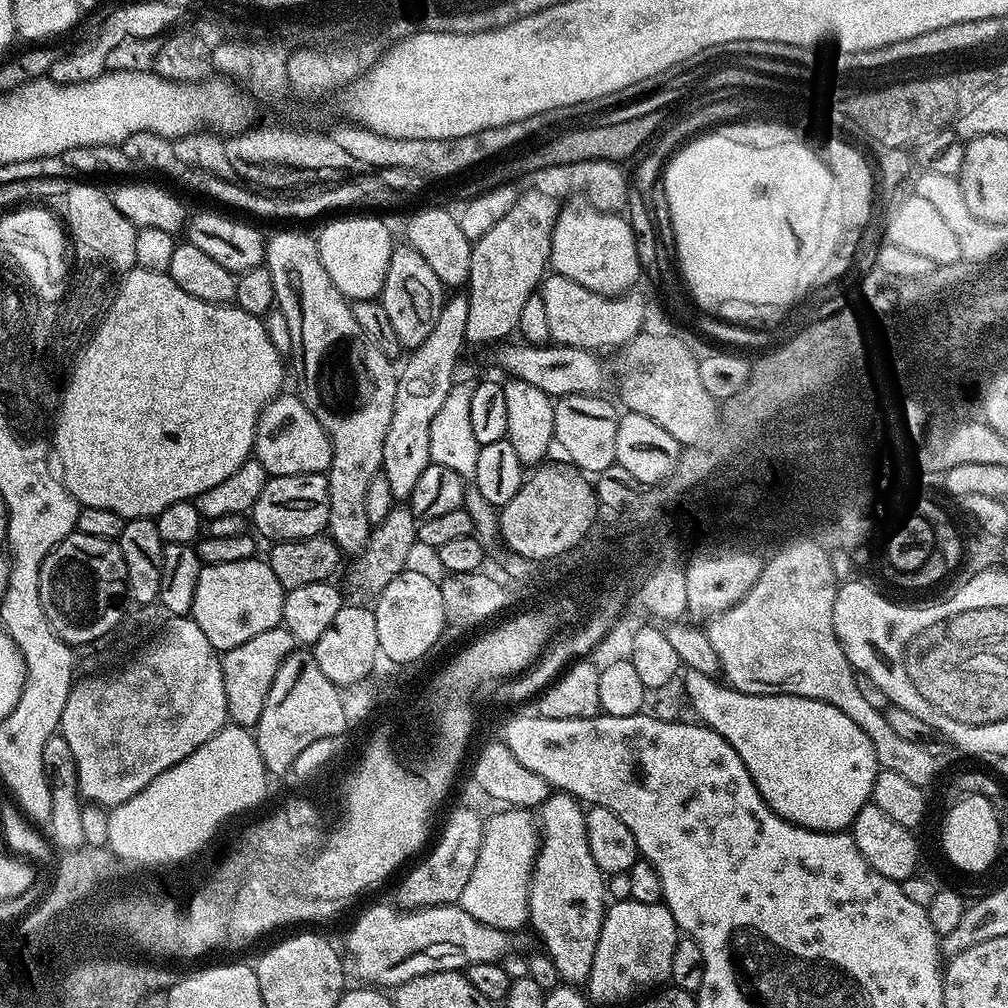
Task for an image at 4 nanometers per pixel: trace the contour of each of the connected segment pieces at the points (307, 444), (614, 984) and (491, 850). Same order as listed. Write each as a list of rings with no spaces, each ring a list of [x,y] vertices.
[[[281,394],[275,396],[260,412],[256,423],[256,447],[254,458],[268,471],[269,477],[327,473],[332,457],[330,438],[322,430],[322,422],[310,414],[299,395]]]
[[[629,898],[609,903],[602,922],[602,934],[598,938],[598,950],[594,950],[594,966],[590,966],[590,978],[586,985],[587,999],[593,1005],[620,1004],[631,996],[639,997],[641,995],[639,992],[643,988],[656,990],[667,985],[672,978],[670,958],[674,958],[674,946],[680,939],[682,939],[682,933],[676,927],[674,914],[670,914],[670,910],[663,902],[651,904]]]
[[[523,808],[500,810],[497,816],[488,816],[484,825],[484,837],[478,854],[478,862],[474,862],[474,874],[470,874],[470,882],[466,882],[466,890],[462,890],[458,901],[478,922],[486,926],[517,930],[528,924],[528,883],[532,880],[532,863],[536,860],[538,847],[538,824],[531,811]]]

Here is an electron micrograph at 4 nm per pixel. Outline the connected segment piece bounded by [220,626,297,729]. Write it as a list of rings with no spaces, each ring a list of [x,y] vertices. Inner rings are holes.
[[[281,626],[262,630],[250,642],[242,642],[242,646],[234,646],[234,650],[223,653],[222,682],[226,686],[226,702],[231,723],[242,728],[251,729],[262,714],[262,706],[266,706],[266,694],[270,694],[270,686],[274,686],[274,674],[278,674],[278,666],[297,647],[296,640]]]

